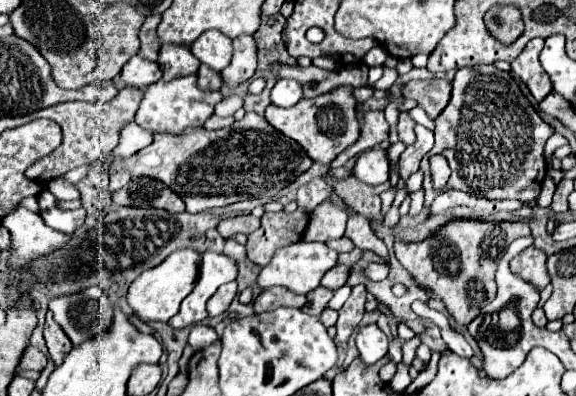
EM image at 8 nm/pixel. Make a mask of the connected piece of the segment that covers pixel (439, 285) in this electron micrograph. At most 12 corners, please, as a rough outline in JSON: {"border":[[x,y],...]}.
{"border":[[456,220],[396,258],[470,324],[526,222]]}

